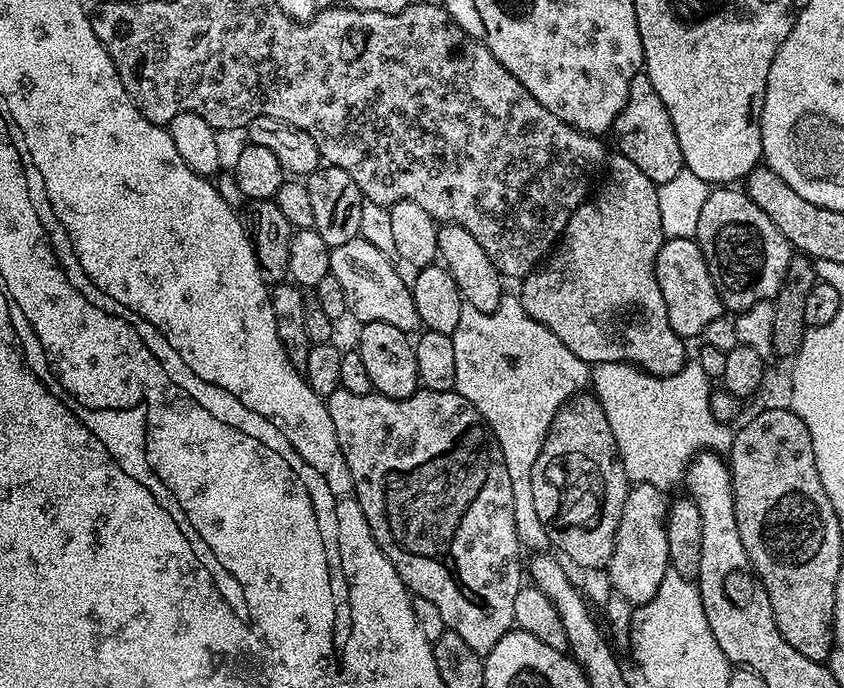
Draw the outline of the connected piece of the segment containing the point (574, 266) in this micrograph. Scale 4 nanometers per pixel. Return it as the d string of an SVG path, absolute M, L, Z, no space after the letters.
M619 154L607 157L607 172L604 185L597 192L595 189L578 210L574 210L551 255L535 272L523 277L521 284L524 285L518 298L530 318L558 334L558 339L589 366L622 362L635 364L655 376L669 376L684 365L686 356L685 341L674 334L670 326L666 302L656 277L658 250L666 239L662 230L662 213L658 211L658 185L646 178L630 158Z

